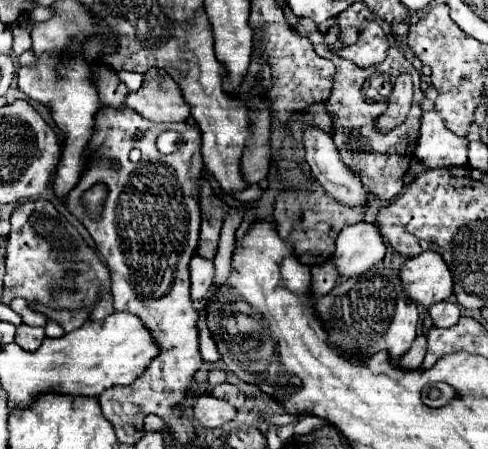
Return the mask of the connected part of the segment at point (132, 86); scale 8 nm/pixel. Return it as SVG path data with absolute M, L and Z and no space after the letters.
M120 71L117 72L117 76L119 76L119 80L127 86L129 92L131 92L131 90L137 90L137 88L141 86L141 82L143 82L143 76L137 74L137 72Z

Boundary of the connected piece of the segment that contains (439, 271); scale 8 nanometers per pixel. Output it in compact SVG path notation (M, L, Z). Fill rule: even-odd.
M427 250L415 258L409 258L397 272L399 280L403 280L407 298L425 306L425 310L453 294L451 272L437 252Z

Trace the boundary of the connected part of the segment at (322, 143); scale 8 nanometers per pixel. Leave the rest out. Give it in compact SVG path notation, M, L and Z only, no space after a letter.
M309 128L305 134L305 160L311 166L311 174L315 176L315 180L325 188L327 194L331 194L335 200L339 200L339 204L347 204L347 206L367 206L367 198L369 192L367 188L363 188L363 182L359 180L359 176L355 176L355 172L351 172L341 156L339 150L335 148L335 142L329 134L321 132L319 128Z

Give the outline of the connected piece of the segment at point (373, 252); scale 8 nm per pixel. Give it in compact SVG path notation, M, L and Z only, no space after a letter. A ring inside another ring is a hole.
M357 222L341 230L337 238L337 250L333 256L335 270L341 280L349 280L351 276L361 276L371 266L383 260L385 244L377 224Z

